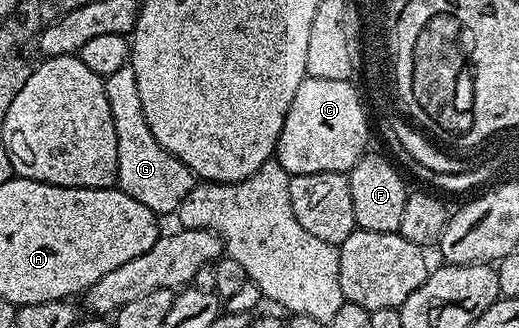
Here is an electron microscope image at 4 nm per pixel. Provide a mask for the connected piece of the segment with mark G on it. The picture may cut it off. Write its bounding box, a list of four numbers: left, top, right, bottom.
[104,64,196,216]

